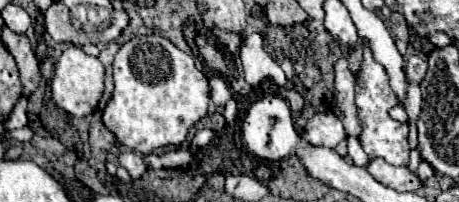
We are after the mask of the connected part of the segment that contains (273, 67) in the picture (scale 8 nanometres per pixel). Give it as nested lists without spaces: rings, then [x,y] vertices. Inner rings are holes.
[[[258,32],[244,36],[242,44],[242,66],[244,66],[244,78],[250,86],[258,86],[262,80],[274,80],[278,86],[286,84],[286,76],[278,62],[272,60],[262,48],[262,36]]]

